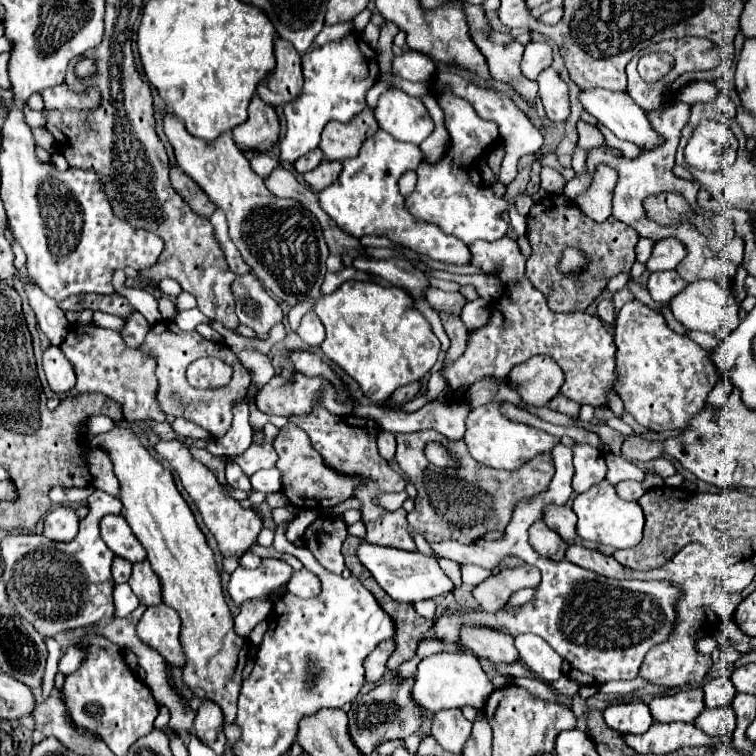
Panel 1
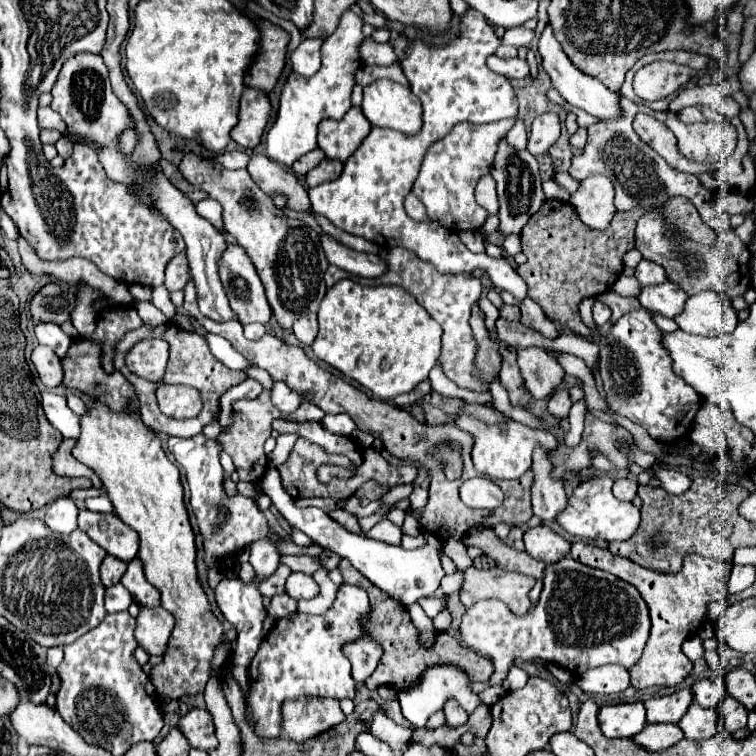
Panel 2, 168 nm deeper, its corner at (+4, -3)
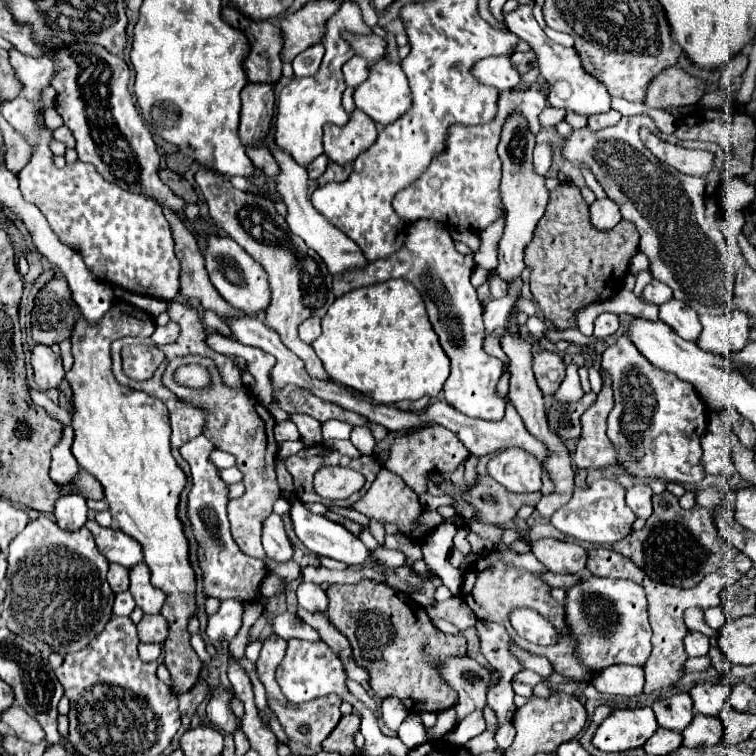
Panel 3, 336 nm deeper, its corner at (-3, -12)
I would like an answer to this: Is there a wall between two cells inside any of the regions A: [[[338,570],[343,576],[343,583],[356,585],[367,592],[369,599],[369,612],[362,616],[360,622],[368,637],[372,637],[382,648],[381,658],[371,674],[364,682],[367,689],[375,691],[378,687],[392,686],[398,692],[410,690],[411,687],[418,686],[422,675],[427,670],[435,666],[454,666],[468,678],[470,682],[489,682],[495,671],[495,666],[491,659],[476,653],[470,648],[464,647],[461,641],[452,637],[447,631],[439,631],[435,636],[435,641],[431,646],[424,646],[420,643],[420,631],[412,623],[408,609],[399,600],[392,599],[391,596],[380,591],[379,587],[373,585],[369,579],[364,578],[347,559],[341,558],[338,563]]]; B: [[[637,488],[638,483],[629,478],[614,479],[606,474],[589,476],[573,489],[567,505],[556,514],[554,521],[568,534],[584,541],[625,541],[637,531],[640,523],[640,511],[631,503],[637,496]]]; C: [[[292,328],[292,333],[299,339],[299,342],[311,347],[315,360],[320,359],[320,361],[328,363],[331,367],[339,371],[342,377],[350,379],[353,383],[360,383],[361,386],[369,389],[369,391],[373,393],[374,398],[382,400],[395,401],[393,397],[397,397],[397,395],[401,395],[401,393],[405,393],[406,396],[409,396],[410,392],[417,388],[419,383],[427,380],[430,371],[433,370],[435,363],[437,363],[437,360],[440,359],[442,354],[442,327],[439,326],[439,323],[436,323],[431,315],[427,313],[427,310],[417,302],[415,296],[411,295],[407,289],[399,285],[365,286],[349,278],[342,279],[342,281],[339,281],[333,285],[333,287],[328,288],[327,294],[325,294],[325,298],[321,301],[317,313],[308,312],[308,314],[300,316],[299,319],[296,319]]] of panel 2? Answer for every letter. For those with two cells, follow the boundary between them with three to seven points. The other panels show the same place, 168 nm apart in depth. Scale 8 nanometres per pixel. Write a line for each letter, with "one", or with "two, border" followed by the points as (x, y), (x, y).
A: one
B: two, border (615, 479), (611, 491), (620, 500), (630, 502)
C: two, border (317, 313), (318, 328), (310, 345)

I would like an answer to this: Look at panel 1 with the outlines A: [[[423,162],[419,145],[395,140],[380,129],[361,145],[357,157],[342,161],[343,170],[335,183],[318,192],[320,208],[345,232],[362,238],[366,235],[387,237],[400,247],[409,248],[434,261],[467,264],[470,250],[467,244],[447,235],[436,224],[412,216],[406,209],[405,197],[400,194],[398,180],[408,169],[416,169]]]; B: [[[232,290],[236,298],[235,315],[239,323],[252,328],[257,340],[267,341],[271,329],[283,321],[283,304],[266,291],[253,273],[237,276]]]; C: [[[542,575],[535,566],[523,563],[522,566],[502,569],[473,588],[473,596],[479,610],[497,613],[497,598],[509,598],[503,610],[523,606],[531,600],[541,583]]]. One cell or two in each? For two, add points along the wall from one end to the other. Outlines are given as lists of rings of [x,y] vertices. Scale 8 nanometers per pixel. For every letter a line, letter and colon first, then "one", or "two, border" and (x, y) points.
A: one
B: one
C: two, border (535, 589), (532, 587), (521, 588), (508, 597)

